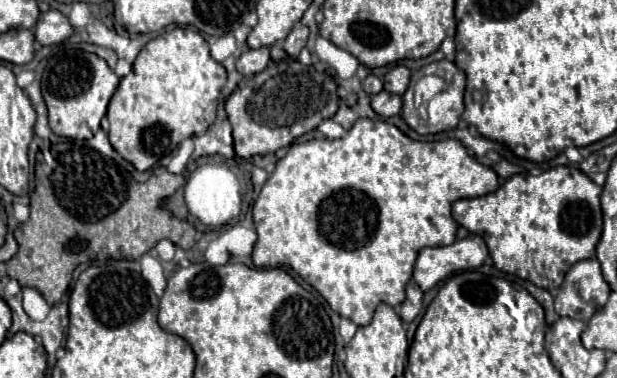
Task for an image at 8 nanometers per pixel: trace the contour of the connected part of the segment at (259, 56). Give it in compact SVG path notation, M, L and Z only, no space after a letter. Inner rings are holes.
M267 47L245 49L241 53L241 57L237 59L237 71L241 75L245 75L245 77L253 77L259 71L263 71L269 61L271 61L271 57L269 57L269 49Z

